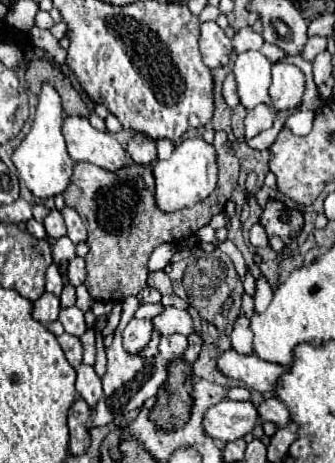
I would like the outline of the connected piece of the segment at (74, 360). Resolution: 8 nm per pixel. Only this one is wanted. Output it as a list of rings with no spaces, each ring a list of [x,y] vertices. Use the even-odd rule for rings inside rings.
[[[64,333],[64,335],[58,337],[58,343],[60,343],[60,347],[62,347],[62,351],[64,351],[66,359],[68,359],[68,363],[76,369],[82,363],[82,343],[80,343],[80,339],[74,337],[74,335]]]

